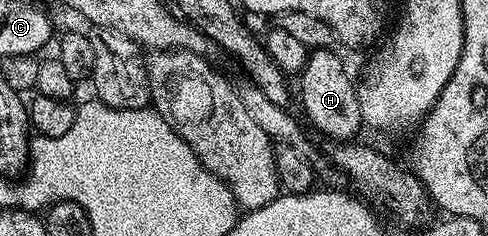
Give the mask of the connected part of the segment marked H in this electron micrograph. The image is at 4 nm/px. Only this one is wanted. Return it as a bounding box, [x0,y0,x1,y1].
[297,51,364,141]

